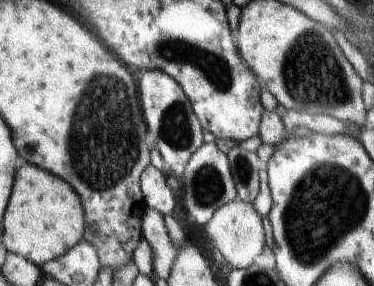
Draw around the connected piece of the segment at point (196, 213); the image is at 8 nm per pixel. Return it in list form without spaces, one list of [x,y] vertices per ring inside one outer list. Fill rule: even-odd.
[[[214,142],[204,143],[191,155],[180,183],[182,191],[180,201],[190,218],[200,227],[204,227],[211,220],[218,208],[238,198],[228,156]]]

